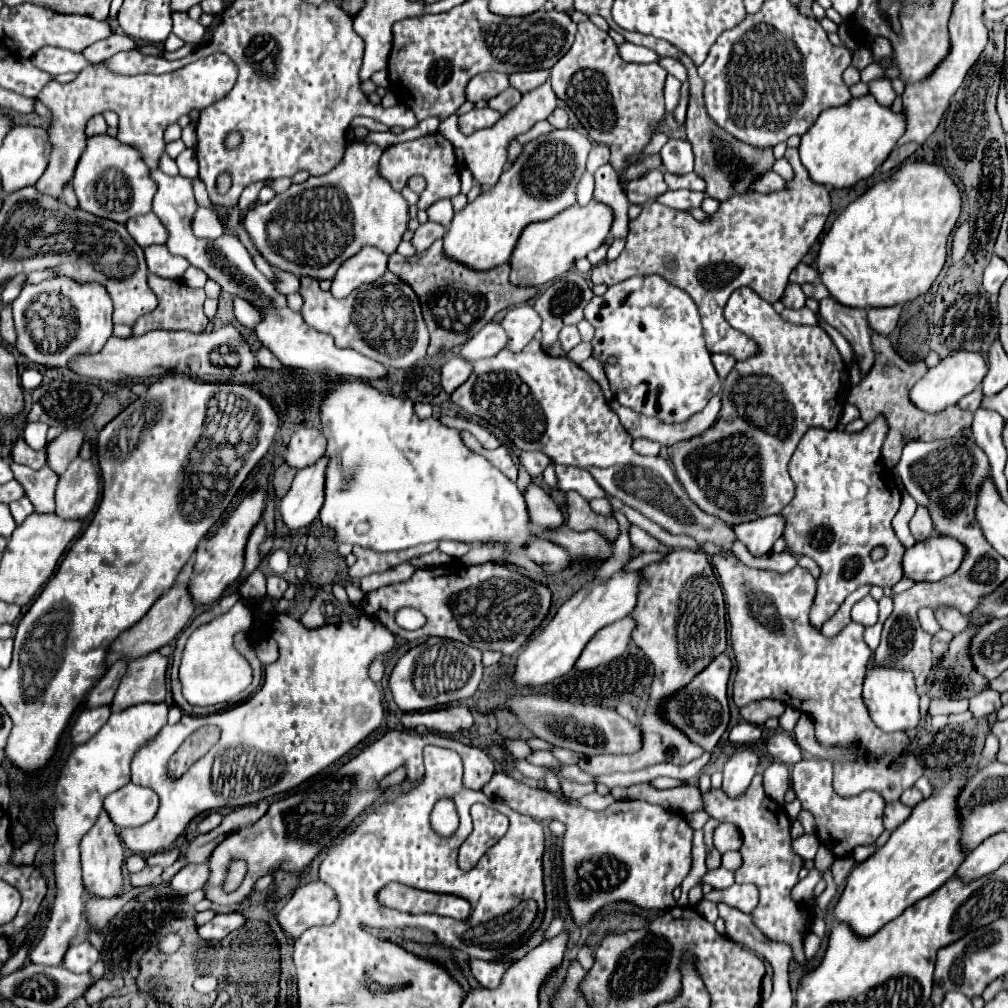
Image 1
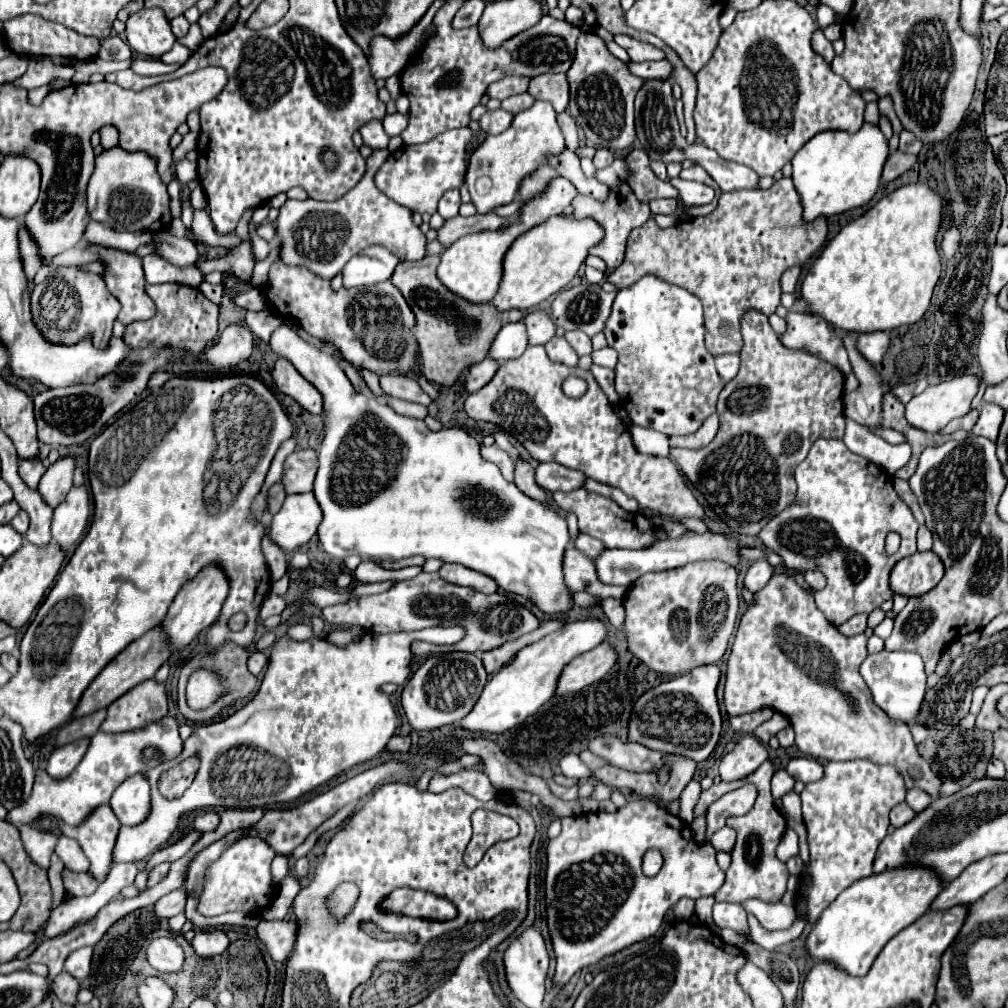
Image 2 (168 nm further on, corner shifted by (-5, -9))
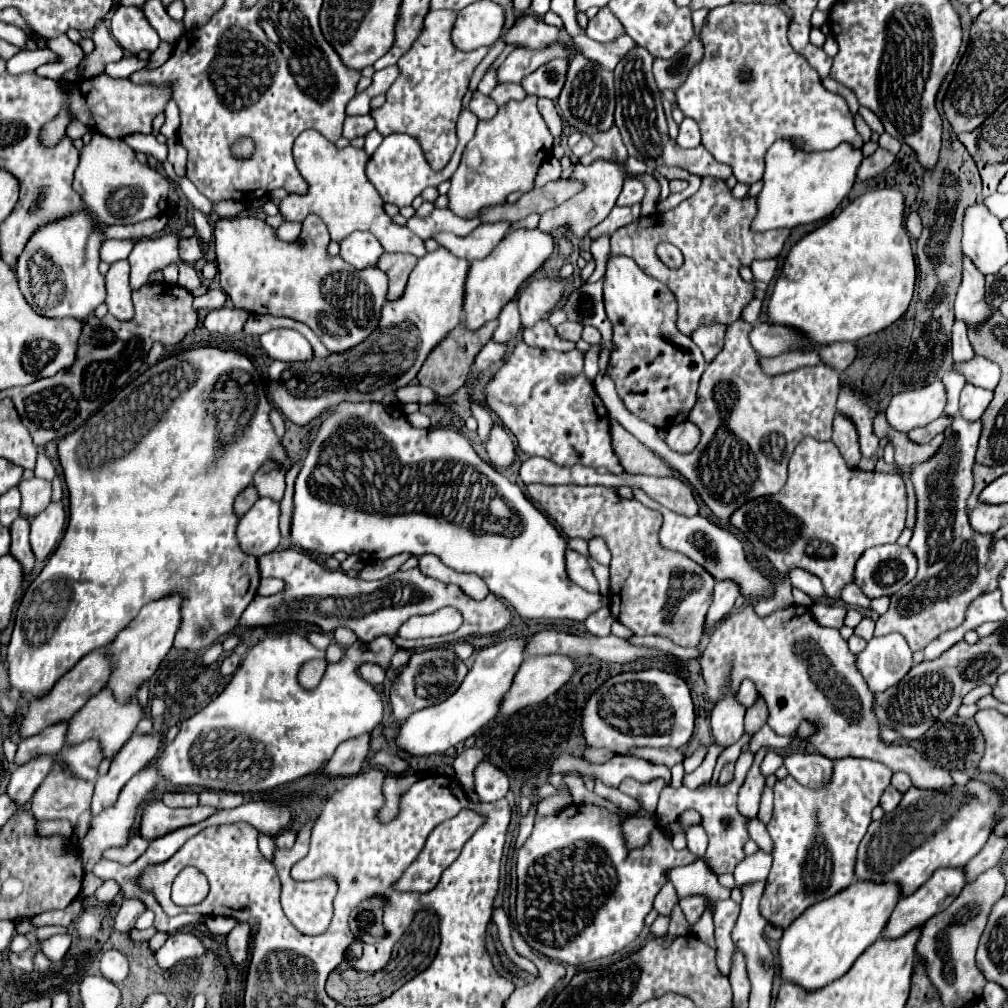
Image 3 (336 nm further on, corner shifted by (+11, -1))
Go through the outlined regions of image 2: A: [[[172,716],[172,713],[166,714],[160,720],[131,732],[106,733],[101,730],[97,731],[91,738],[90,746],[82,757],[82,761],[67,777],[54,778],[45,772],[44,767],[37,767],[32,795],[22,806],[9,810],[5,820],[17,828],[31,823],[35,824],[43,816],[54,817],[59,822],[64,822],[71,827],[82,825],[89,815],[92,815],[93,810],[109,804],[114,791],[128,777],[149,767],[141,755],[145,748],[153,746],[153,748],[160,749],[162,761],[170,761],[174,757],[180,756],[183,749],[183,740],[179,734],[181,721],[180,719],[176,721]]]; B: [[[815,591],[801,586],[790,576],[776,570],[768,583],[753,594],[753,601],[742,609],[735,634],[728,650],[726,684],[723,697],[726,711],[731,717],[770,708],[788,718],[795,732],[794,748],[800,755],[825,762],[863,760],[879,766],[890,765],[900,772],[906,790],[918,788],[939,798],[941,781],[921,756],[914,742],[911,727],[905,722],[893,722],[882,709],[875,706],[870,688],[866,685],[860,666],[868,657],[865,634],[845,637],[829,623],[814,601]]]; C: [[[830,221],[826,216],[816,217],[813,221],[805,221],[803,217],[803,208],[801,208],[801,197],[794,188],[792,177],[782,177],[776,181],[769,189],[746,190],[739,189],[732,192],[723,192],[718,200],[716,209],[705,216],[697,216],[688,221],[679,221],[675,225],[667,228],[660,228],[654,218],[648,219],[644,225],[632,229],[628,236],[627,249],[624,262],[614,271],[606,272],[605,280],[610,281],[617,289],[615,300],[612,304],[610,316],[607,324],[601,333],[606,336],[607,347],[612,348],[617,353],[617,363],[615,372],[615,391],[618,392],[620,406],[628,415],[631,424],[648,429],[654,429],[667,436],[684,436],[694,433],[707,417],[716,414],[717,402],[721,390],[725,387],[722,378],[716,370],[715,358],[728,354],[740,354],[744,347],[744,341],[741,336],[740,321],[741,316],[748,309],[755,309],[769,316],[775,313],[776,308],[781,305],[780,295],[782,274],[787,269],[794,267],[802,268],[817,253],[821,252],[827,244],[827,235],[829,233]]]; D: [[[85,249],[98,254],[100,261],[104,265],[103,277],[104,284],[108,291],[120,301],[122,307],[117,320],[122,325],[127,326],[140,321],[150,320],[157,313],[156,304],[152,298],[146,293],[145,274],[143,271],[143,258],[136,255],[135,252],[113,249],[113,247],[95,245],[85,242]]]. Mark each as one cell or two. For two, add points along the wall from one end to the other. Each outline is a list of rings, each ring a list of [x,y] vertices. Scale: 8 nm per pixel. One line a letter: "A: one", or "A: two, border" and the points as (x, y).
A: one
B: one
C: two, border (617, 290), (645, 274), (653, 274), (691, 292), (702, 306), (704, 344), (715, 357)
D: one

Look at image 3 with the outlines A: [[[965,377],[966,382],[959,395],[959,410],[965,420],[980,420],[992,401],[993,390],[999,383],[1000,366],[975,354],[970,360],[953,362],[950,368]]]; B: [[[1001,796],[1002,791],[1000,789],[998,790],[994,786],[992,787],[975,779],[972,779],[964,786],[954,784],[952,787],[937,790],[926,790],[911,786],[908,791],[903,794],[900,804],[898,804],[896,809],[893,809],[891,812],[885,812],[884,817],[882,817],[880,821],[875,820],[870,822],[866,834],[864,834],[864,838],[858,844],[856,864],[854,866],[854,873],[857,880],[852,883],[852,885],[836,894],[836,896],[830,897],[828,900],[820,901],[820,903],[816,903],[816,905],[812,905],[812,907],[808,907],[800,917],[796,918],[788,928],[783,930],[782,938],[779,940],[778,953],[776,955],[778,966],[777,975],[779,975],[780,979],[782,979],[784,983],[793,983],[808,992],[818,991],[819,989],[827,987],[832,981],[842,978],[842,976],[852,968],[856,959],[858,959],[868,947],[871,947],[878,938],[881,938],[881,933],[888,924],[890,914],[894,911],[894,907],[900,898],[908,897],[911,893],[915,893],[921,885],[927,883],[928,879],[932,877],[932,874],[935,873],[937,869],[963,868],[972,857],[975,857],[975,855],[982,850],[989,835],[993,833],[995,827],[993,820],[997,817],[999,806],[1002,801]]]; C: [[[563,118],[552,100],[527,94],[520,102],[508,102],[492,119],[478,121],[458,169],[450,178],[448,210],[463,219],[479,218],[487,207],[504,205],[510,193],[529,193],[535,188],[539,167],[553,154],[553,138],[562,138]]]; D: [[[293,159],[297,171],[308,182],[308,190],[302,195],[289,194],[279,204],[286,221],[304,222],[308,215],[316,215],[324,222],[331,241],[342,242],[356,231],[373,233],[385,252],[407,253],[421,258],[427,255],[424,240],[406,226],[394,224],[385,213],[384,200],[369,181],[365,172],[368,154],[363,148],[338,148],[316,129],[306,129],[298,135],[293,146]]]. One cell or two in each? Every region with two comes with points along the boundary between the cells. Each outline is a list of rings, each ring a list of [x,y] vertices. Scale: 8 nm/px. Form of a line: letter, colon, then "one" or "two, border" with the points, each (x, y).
A: two, border (967, 383), (976, 384), (992, 391)
B: two, border (857, 880), (893, 882), (900, 889), (899, 895), (901, 897)
C: two, border (539, 98), (536, 104), (537, 111), (553, 137)
D: one

